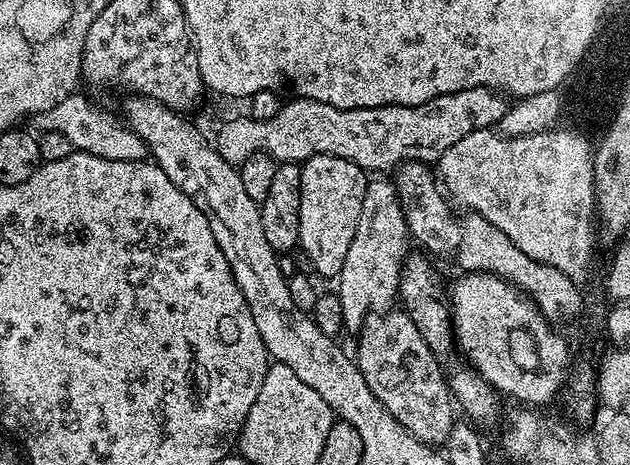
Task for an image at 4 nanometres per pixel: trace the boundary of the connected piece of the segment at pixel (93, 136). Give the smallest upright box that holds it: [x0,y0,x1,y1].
[31,92,149,161]

